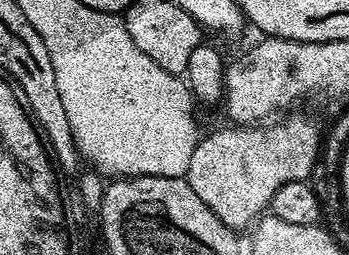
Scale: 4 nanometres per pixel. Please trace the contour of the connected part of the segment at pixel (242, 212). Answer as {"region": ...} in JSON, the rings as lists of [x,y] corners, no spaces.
{"region":[[[286,121],[283,125],[270,123],[265,127],[229,127],[218,129],[201,138],[192,151],[192,163],[188,163],[188,171],[184,180],[190,184],[192,191],[208,203],[208,207],[229,229],[249,230],[270,208],[272,195],[284,187],[284,183],[305,181],[314,169],[314,160],[320,157],[320,137],[318,129],[310,121]]]}

